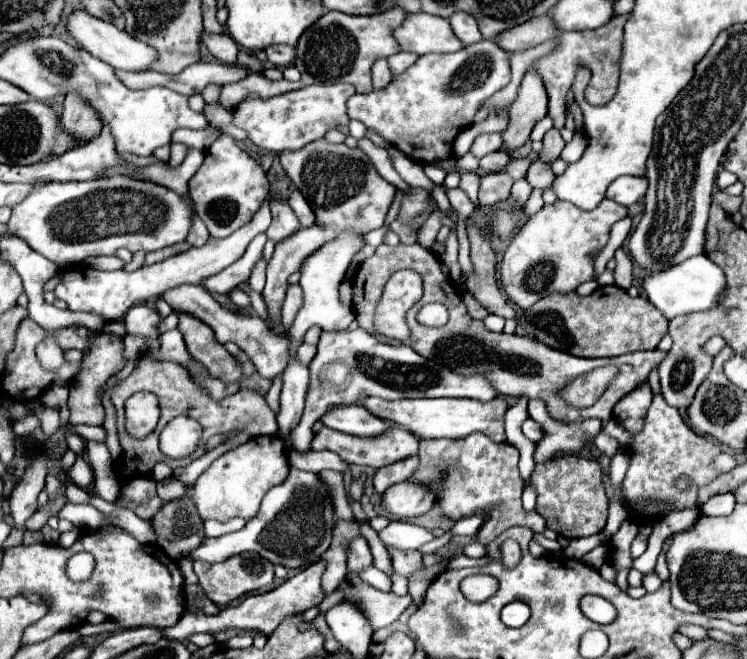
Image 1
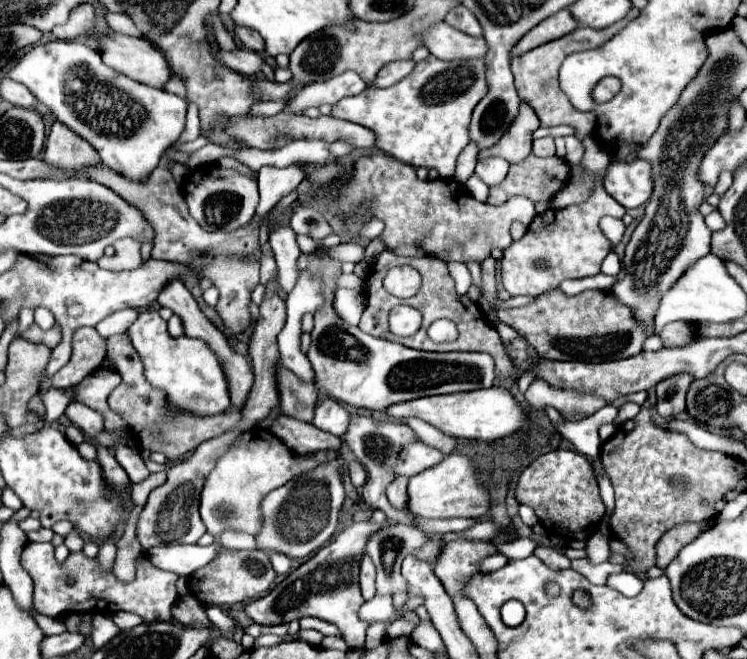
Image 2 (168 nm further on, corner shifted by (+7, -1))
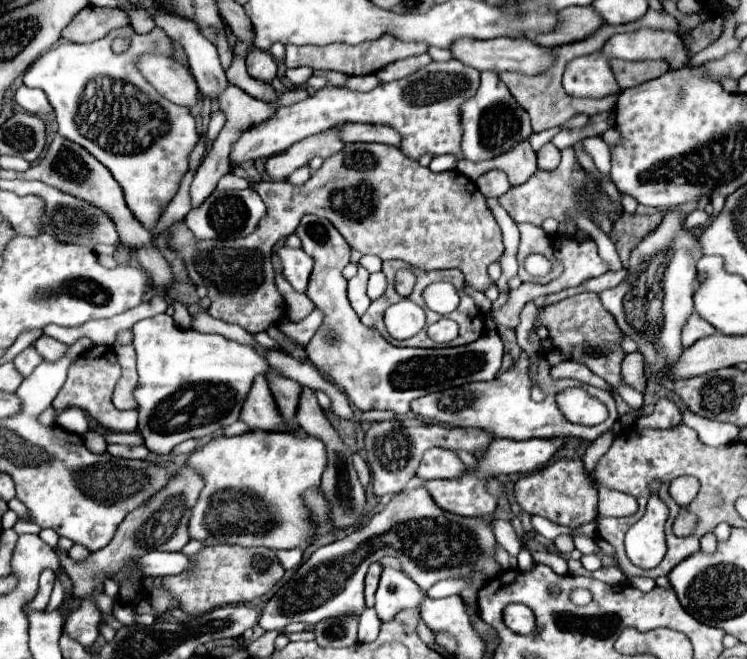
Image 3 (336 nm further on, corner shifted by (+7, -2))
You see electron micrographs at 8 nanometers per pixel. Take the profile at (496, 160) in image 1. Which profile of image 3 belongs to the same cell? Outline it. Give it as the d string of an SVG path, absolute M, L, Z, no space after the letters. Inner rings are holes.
M490 170L476 180L476 186L484 196L498 198L506 192L506 188L510 188L510 182L508 182L508 176L502 170Z

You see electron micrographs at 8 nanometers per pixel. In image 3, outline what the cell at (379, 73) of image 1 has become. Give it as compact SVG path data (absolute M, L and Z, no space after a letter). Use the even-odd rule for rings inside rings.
M422 54L422 56L412 56L408 60L398 60L396 64L388 64L386 68L378 70L376 76L380 82L392 82L392 80L400 80L412 72L416 72L418 68L430 64L430 56L428 54Z

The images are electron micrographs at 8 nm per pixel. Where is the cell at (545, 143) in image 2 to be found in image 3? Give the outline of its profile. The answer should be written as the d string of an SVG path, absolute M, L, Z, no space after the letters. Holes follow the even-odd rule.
M548 142L544 144L540 150L538 150L538 168L544 168L544 170L552 170L556 168L560 162L560 150Z

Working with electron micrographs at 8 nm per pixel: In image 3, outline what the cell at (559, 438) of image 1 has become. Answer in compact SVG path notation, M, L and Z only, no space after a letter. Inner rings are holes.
M560 362L560 364L550 368L550 376L554 376L554 378L574 378L574 380L580 380L584 384L590 384L590 386L596 386L596 388L602 388L602 390L610 388L610 384L606 380L592 374L584 364L578 364L578 362Z

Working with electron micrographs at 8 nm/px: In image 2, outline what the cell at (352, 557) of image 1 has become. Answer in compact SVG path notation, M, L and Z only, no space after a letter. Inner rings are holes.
M364 555L362 563L360 563L360 587L362 587L362 597L368 601L374 597L376 589L374 589L374 579L376 579L376 571L374 571L374 563L368 555Z

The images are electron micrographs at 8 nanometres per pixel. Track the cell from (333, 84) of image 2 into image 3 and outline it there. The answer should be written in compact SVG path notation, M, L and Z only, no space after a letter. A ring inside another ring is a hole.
M368 74L368 76L354 76L354 78L348 78L342 88L354 90L354 92L370 92L374 86L378 86L378 78L376 78L374 74Z

